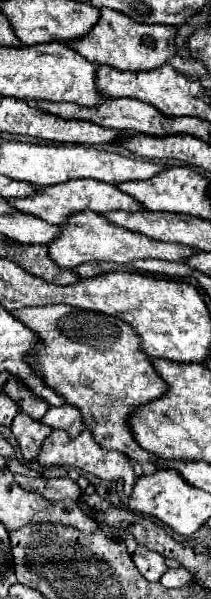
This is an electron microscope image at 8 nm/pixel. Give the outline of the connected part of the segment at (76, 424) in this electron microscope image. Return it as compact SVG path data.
M69 403L61 405L61 407L51 407L41 421L53 429L65 429L71 437L77 437L77 433L81 433L85 429L81 409L75 405L69 405Z

